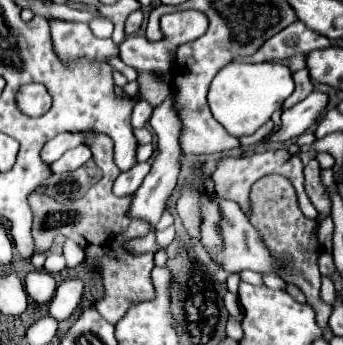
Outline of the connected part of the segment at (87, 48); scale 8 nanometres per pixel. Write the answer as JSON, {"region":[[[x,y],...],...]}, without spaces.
{"region":[[[46,18],[50,24],[50,38],[54,44],[54,52],[62,58],[62,64],[70,64],[78,58],[88,58],[96,62],[108,62],[108,58],[118,54],[118,46],[106,38],[96,38],[88,24],[66,22],[60,18]]]}

